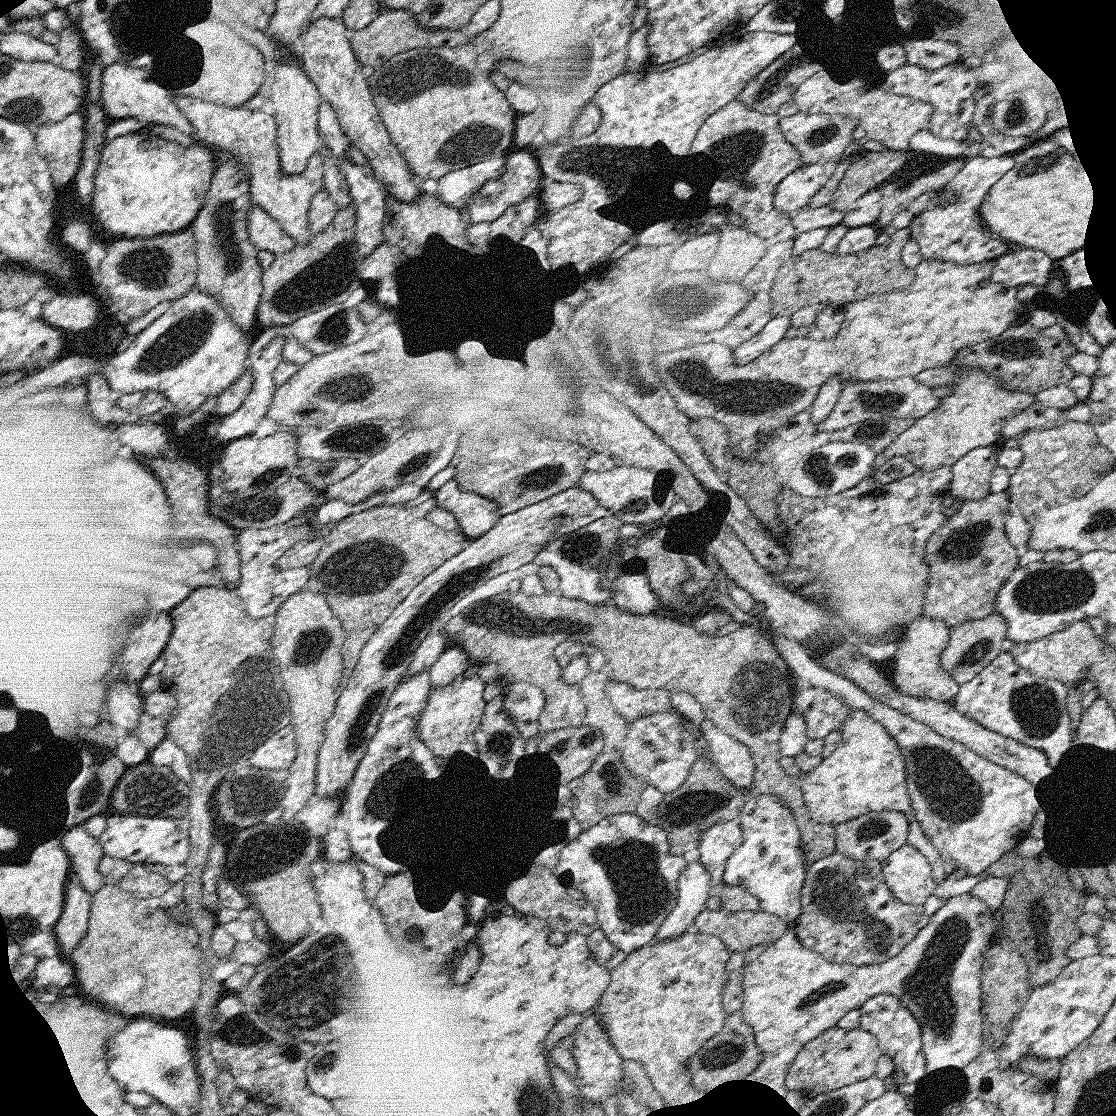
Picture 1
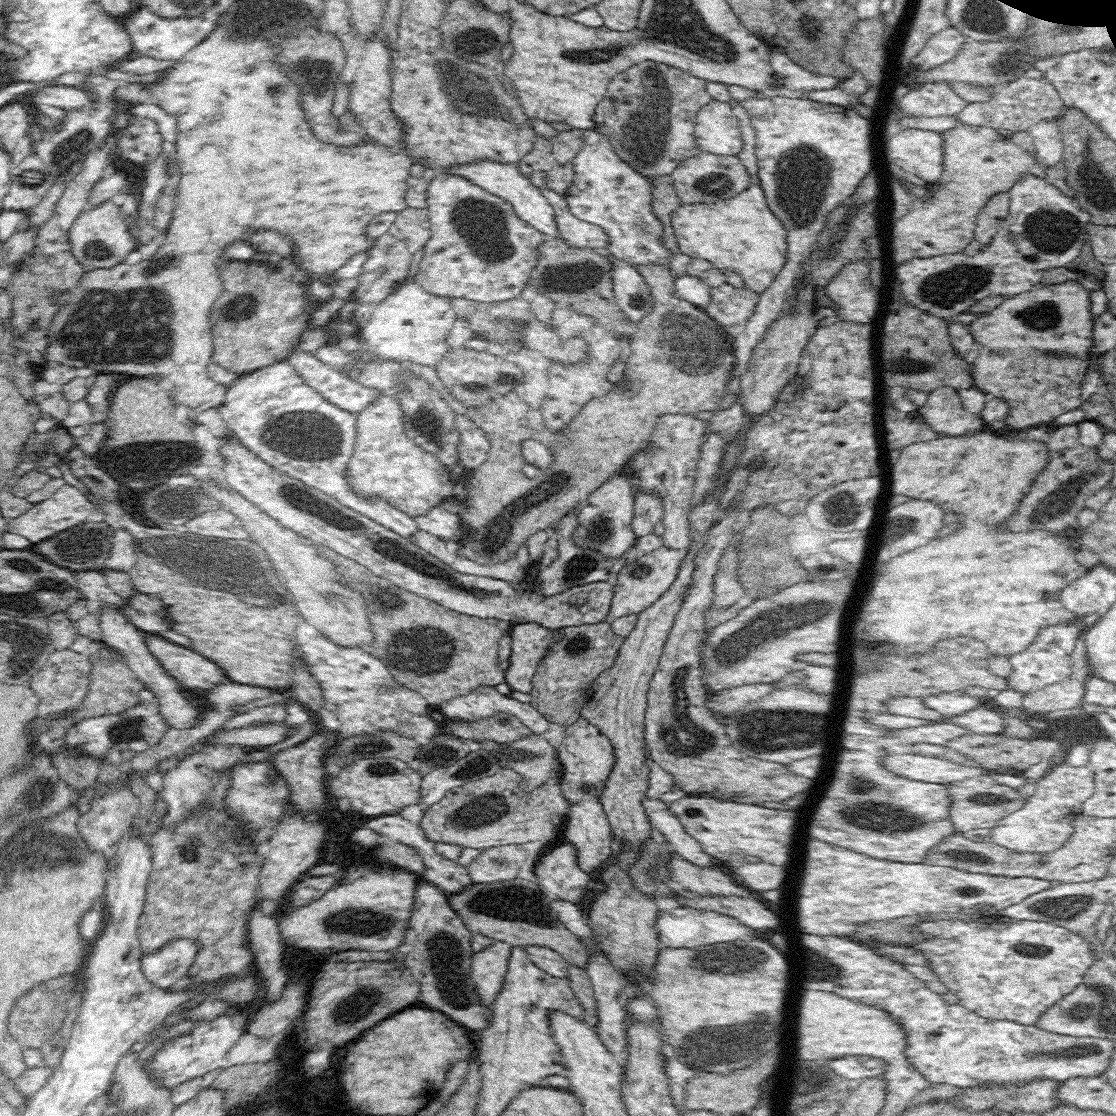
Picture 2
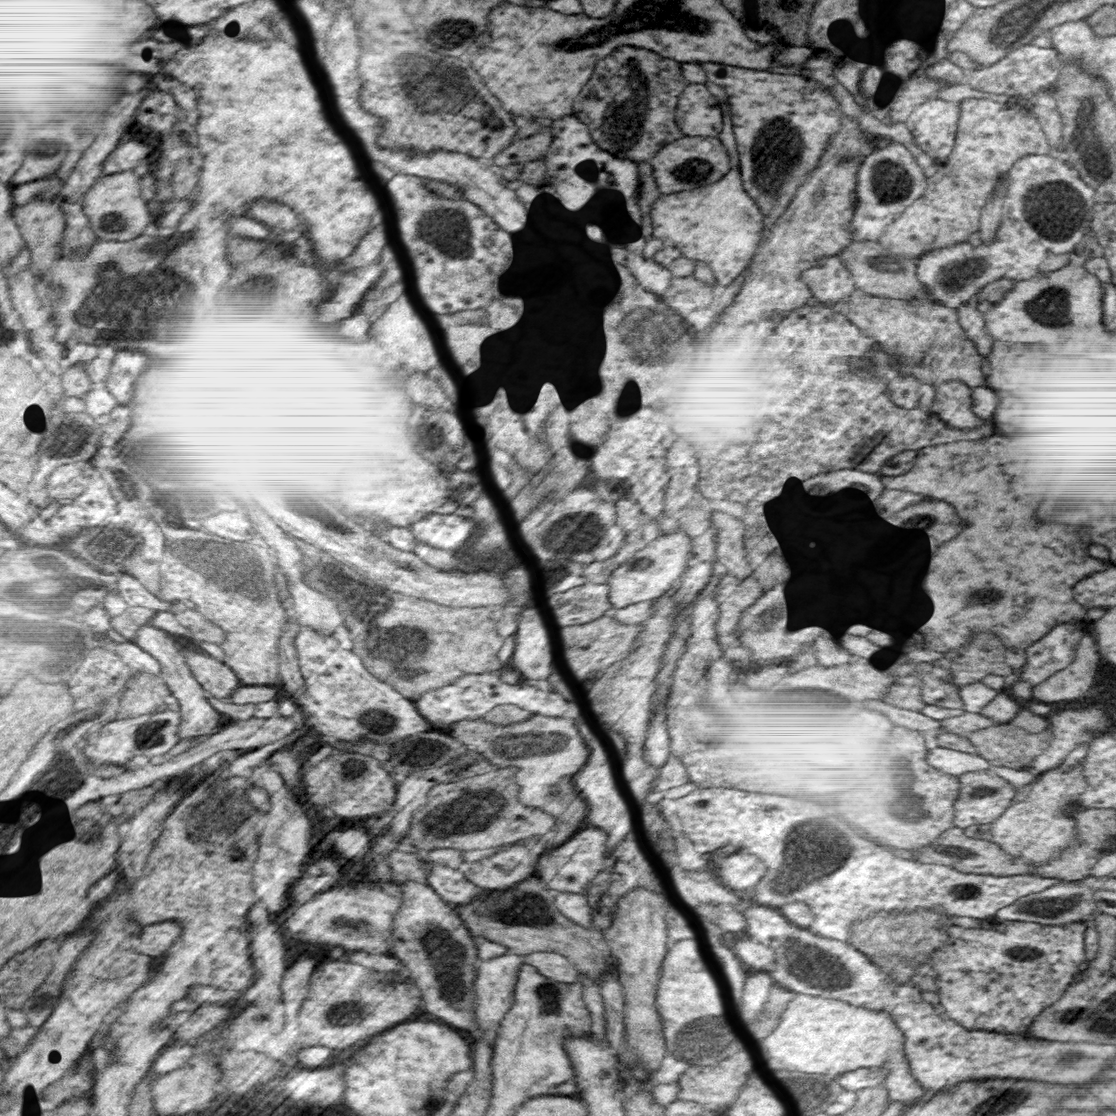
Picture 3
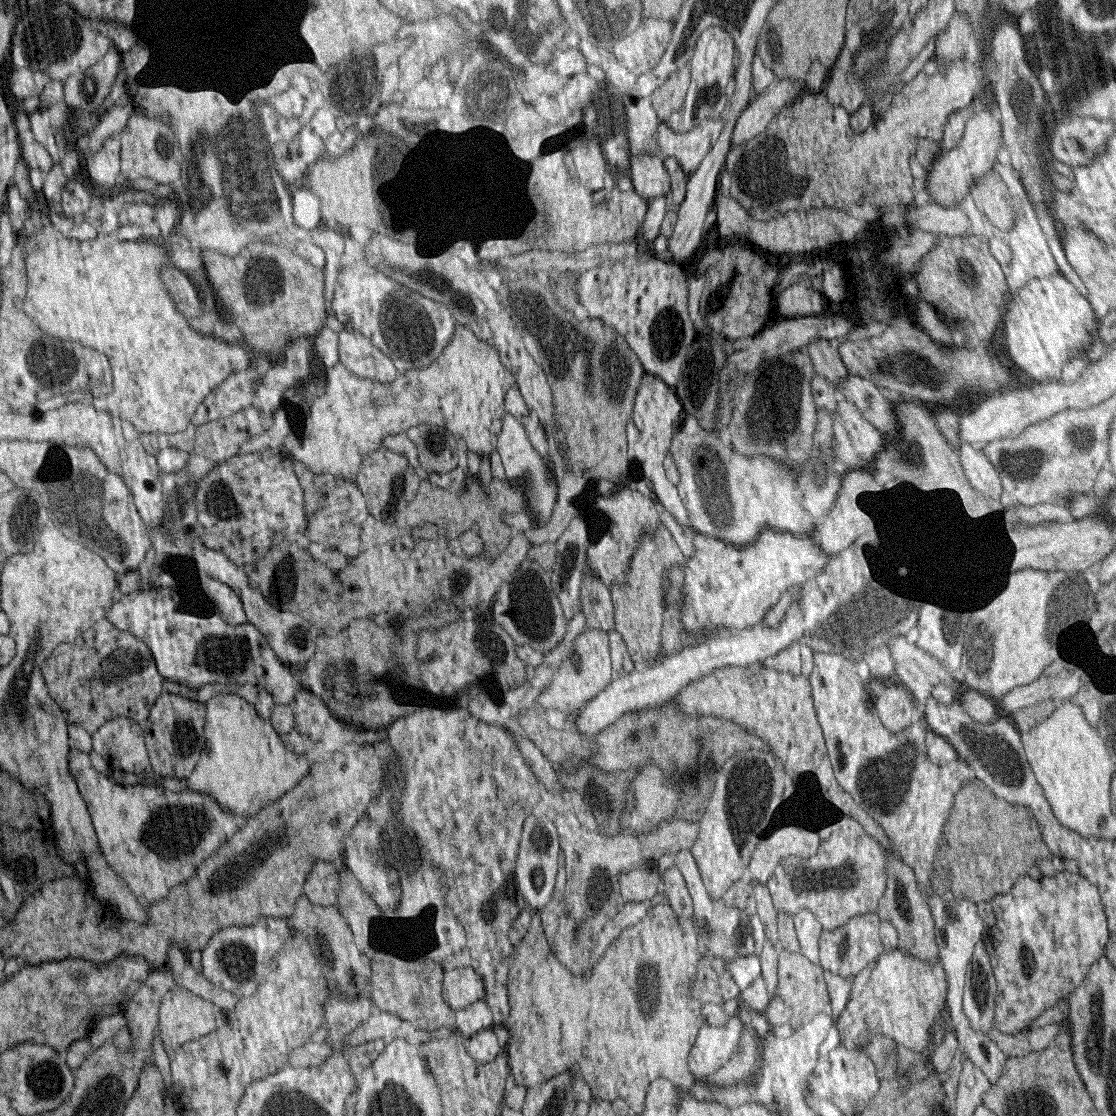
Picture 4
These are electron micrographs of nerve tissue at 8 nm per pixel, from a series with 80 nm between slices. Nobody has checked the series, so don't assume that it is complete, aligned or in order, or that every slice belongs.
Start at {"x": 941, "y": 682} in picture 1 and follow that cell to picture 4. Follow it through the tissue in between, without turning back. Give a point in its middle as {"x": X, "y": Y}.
{"x": 323, "y": 887}

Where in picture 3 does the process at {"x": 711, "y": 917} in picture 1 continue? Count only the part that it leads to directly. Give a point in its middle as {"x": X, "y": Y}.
{"x": 522, "y": 150}

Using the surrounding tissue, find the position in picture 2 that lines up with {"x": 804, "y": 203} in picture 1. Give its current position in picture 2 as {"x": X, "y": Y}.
{"x": 914, "y": 754}

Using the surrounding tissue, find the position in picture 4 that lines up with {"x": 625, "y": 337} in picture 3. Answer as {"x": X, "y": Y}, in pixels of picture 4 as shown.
{"x": 349, "y": 660}

